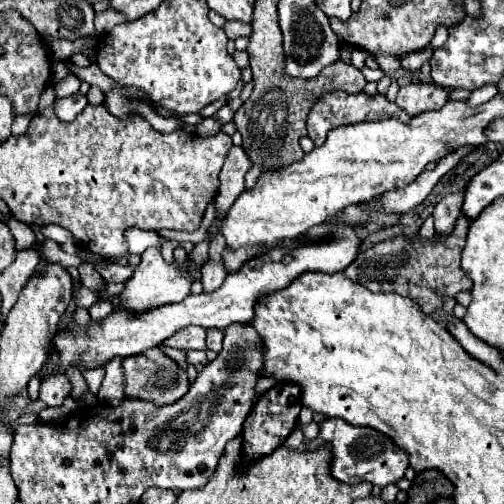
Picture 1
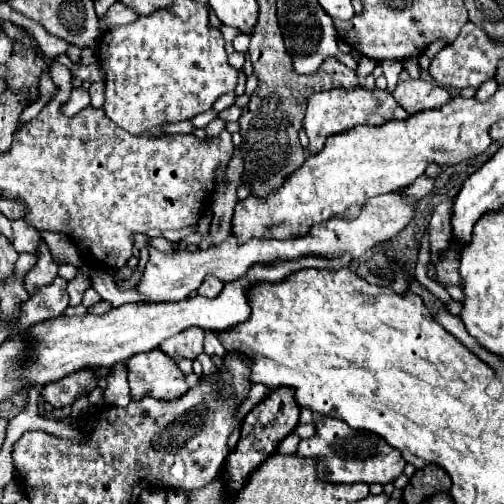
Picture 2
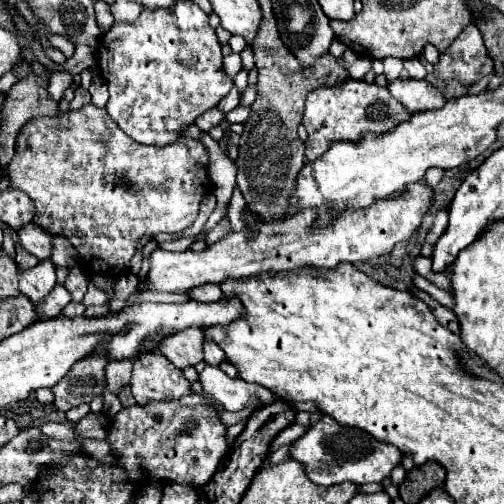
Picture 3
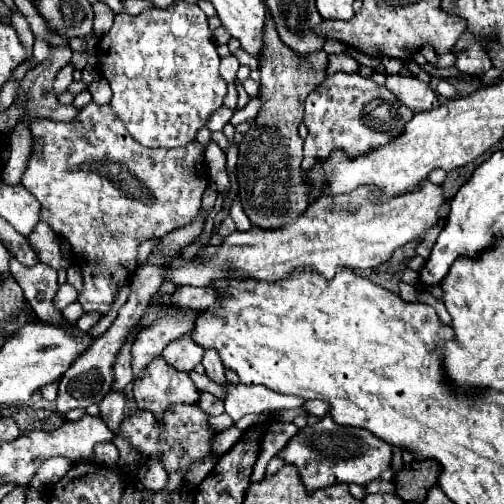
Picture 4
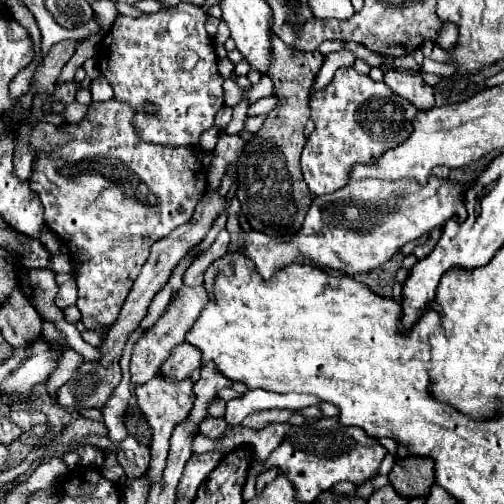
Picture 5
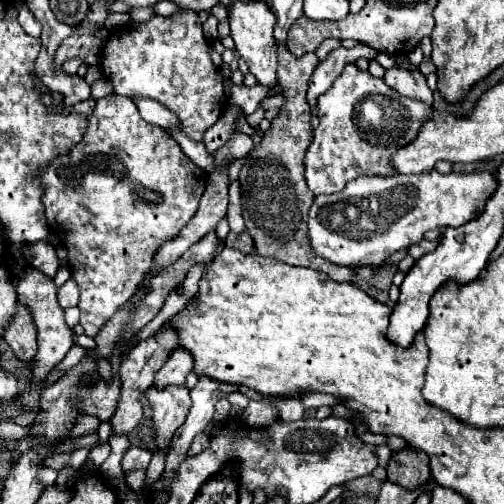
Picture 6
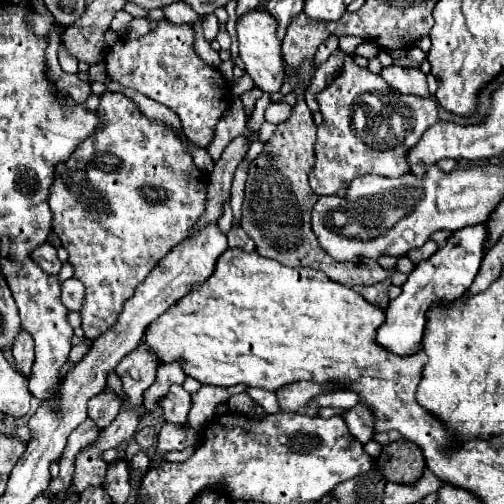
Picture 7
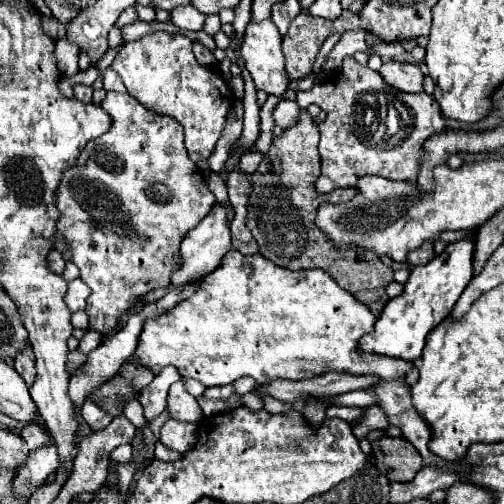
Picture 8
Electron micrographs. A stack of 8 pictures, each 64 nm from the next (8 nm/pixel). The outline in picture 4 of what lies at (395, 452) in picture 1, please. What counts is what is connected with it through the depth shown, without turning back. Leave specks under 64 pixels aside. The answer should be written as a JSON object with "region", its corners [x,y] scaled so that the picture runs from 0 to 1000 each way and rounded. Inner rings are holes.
{"region":[[[647,821],[627,841],[599,849],[556,897],[556,905],[563,909],[563,917],[583,921],[591,929],[611,976],[619,976],[627,968],[663,964],[675,956],[730,960],[754,948],[754,940],[766,937],[778,921],[778,893],[782,889],[770,877],[750,873],[730,853],[675,849],[675,841],[667,841],[659,825]]]}

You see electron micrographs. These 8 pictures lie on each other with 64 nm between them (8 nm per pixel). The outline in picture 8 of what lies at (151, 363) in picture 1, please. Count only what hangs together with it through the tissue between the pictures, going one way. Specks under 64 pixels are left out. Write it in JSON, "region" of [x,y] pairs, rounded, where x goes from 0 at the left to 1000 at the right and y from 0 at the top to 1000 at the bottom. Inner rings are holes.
{"region":[[[361,758],[341,762],[333,782],[333,806],[329,806],[337,829],[353,837],[393,837],[397,829],[397,806],[385,786],[377,786]]]}

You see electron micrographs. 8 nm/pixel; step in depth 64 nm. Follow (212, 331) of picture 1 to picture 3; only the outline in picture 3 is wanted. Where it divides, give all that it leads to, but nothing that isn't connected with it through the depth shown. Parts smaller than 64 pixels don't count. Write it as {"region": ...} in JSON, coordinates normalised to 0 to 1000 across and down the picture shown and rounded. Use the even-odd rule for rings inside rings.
{"region":[[[421,675],[405,679],[405,718],[433,726],[444,714],[444,698],[437,687],[429,687]]]}

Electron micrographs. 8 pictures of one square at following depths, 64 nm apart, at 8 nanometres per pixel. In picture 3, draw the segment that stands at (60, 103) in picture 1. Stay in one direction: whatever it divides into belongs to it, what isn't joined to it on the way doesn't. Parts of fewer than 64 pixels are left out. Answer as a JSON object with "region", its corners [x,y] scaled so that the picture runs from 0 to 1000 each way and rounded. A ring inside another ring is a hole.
{"region":[[[155,171],[151,179],[147,179],[147,198],[139,202],[139,218],[147,222],[147,218],[159,218],[167,206],[175,206],[179,202],[179,187],[175,187],[175,179],[167,179],[163,171]]]}

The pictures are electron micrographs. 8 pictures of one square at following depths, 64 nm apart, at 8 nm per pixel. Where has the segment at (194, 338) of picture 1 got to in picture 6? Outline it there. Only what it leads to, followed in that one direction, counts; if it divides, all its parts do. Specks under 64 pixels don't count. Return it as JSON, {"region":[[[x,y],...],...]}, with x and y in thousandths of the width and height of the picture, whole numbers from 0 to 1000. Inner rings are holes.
{"region":[[[353,690],[333,714],[329,722],[313,734],[310,742],[310,770],[325,770],[333,762],[365,762],[369,746],[381,738],[381,702],[365,690]]]}

